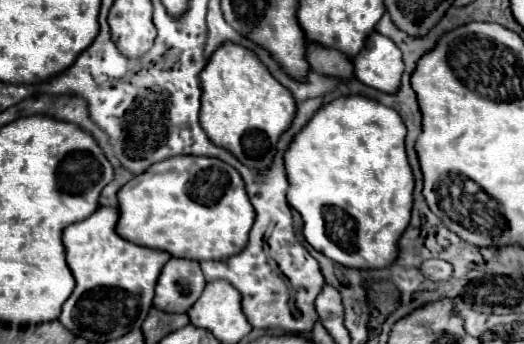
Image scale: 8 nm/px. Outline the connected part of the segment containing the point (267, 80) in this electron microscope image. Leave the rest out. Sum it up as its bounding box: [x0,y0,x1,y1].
[200,42,296,169]

